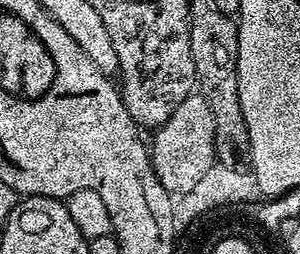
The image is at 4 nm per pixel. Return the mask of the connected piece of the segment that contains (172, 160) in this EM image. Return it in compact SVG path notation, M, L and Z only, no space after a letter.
M193 93L173 109L173 117L165 121L154 132L155 140L150 140L149 154L151 164L157 174L162 175L167 187L186 191L194 187L196 180L205 177L215 158L215 126L213 112L209 109L209 101L198 93Z

